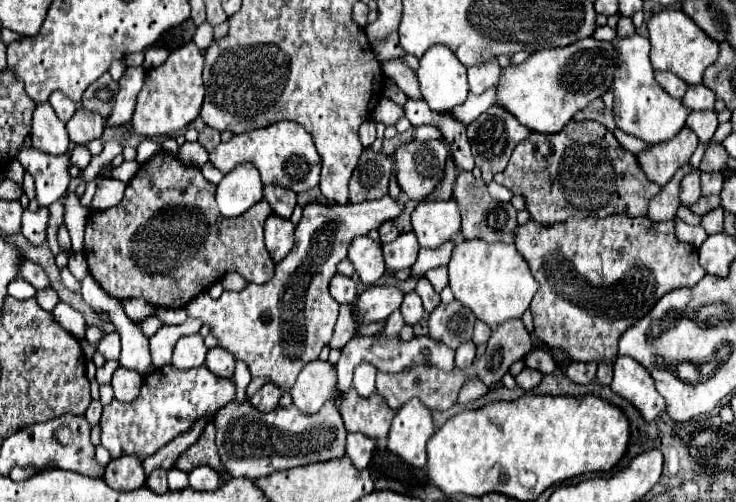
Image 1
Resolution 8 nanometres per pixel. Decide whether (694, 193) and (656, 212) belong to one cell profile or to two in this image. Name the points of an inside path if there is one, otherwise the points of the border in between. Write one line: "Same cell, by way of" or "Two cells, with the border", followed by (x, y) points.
Two cells, with the border (682, 204), (680, 198), (681, 181), (687, 173), (690, 173), (691, 171), (695, 170)

